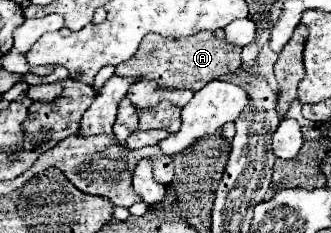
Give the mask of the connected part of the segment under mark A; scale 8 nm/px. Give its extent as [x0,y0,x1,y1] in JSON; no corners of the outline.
[116,30,240,90]

